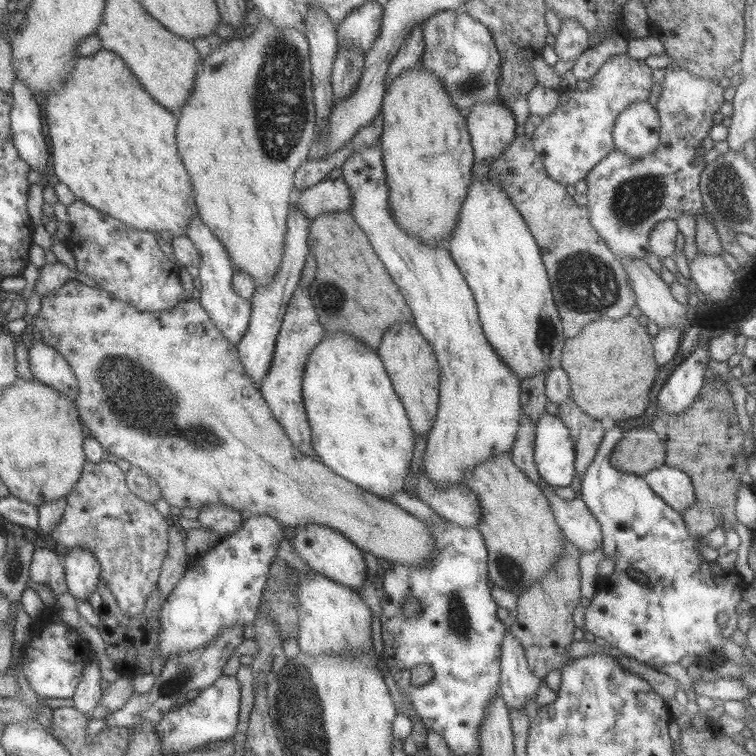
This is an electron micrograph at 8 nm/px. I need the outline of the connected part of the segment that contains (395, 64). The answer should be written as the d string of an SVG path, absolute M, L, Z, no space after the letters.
M423 23L416 24L403 40L397 54L389 64L383 85L389 85L395 75L401 75L417 65L423 55L423 26Z

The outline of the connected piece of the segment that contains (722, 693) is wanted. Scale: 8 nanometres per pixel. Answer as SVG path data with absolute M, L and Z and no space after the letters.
M722 677L713 681L701 679L692 681L691 691L694 692L695 696L708 696L719 703L725 700L744 701L752 693L751 689L741 683L740 679L725 679Z

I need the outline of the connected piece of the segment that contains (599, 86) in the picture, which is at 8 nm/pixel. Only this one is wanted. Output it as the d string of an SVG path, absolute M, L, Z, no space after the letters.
M626 54L611 56L591 78L589 90L570 89L559 93L555 109L542 117L531 138L533 150L539 155L545 172L562 185L574 186L584 179L591 167L615 150L612 131L617 115L629 103L649 96L652 69L644 60L634 60Z

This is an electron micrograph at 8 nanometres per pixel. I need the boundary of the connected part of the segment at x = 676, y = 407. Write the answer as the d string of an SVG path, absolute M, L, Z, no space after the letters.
M697 347L669 375L657 394L656 410L679 414L695 400L708 375L707 347Z

